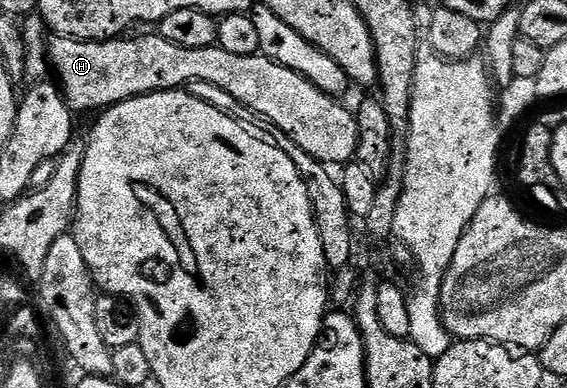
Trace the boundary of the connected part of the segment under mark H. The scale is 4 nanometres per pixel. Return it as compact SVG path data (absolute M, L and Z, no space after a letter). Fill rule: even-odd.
M156 32L146 37L122 35L111 37L107 41L76 41L70 37L49 37L49 67L61 96L69 104L74 114L93 113L110 109L120 101L132 97L142 97L145 93L161 93L165 89L180 89L196 81L212 83L219 87L231 99L238 101L244 109L255 111L257 116L265 117L273 124L274 129L283 131L307 155L311 155L326 166L344 166L357 156L357 118L352 108L341 105L338 98L327 95L315 87L303 75L275 63L270 57L260 55L230 55L219 46L211 47L175 47L167 39L163 39Z

